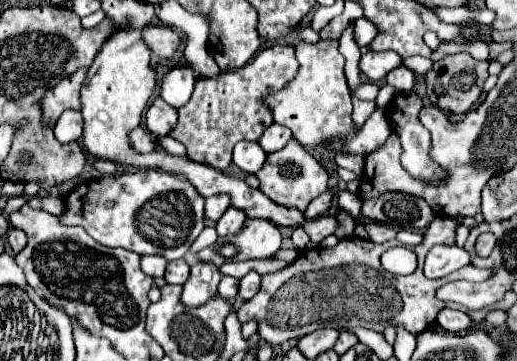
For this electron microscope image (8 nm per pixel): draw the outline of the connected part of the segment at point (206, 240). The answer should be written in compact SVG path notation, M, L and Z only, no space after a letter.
M211 225L205 227L199 237L195 239L195 243L193 243L193 247L191 247L191 253L197 253L197 251L215 244L217 238L218 234L215 227L211 227Z

